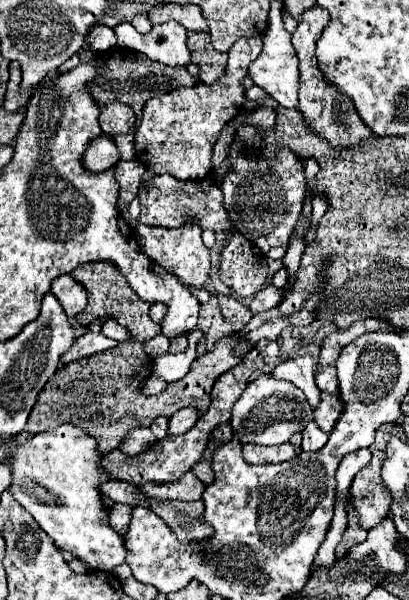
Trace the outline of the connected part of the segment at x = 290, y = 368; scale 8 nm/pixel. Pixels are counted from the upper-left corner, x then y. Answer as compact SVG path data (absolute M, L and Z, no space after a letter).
M302 355L298 359L288 359L288 361L280 363L272 371L272 377L294 383L298 389L304 391L304 395L306 395L308 403L312 405L312 409L318 407L318 403L320 403L320 389L314 383L314 357Z

